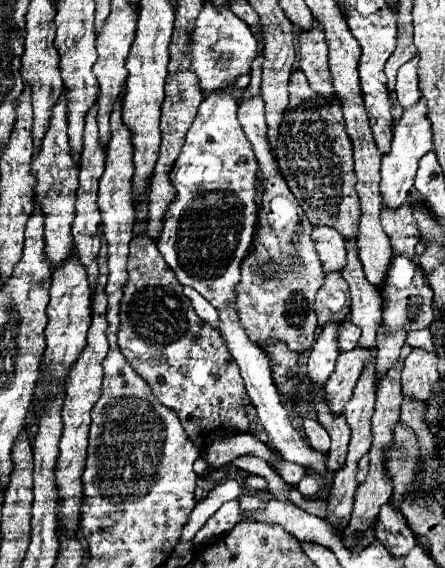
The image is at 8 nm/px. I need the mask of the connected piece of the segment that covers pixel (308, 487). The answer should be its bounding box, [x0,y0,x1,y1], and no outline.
[298,479,320,497]

